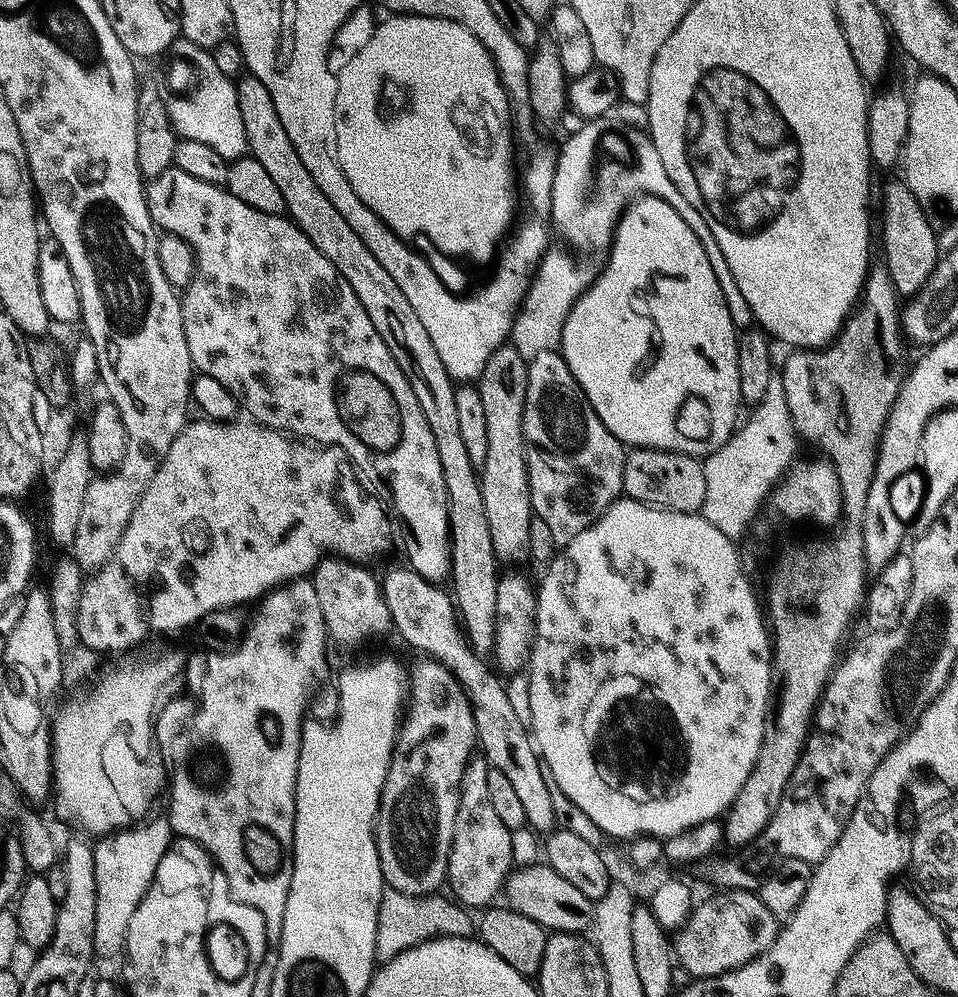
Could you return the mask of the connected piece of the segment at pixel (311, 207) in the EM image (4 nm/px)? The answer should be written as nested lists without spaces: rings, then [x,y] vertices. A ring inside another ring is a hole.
[[[251,74],[243,75],[236,85],[249,153],[265,167],[266,174],[277,183],[289,219],[319,253],[335,266],[341,279],[354,290],[375,330],[398,362],[399,368],[406,374],[411,373],[412,364],[415,362],[416,374],[425,383],[417,383],[415,390],[423,413],[426,414],[426,420],[434,424],[436,445],[440,451],[442,470],[448,487],[448,527],[452,546],[450,588],[454,593],[458,616],[471,648],[478,656],[491,657],[496,647],[496,611],[502,569],[496,565],[498,557],[492,527],[488,525],[484,513],[484,494],[481,481],[478,479],[478,469],[470,462],[470,454],[462,443],[462,434],[455,423],[458,420],[458,414],[455,412],[455,381],[445,370],[438,350],[434,349],[434,342],[430,341],[430,334],[426,333],[426,328],[422,325],[421,316],[414,310],[406,294],[402,294],[394,278],[382,268],[382,264],[367,249],[362,238],[355,234],[342,218],[342,214],[331,205],[330,200],[322,193],[320,185],[304,166],[290,136],[285,132],[270,90]],[[441,406],[448,406],[443,410],[443,416],[440,416]]]

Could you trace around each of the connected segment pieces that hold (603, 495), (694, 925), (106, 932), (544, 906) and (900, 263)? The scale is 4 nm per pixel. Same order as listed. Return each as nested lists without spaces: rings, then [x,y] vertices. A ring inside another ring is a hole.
[[[559,351],[543,352],[528,360],[528,384],[530,394],[526,394],[522,430],[534,434],[538,442],[524,442],[524,453],[528,463],[528,486],[532,495],[532,511],[535,519],[546,522],[554,533],[554,542],[557,549],[567,548],[578,534],[582,534],[590,526],[594,526],[600,519],[615,506],[624,496],[624,475],[626,474],[626,445],[606,430],[606,426],[590,406],[582,386],[574,378],[566,358]],[[548,432],[560,432],[560,440],[550,442]]]
[[[732,892],[709,904],[701,903],[693,911],[686,927],[675,937],[674,952],[679,967],[689,971],[697,981],[716,980],[765,956],[780,937],[781,931],[781,921],[770,914],[757,893],[755,896],[752,892]]]
[[[132,828],[129,832],[120,832],[117,836],[112,836],[109,840],[95,845],[97,953],[116,954],[125,947],[130,922],[154,882],[162,858],[170,850],[169,833],[165,832],[159,832],[156,828]]]
[[[547,866],[513,871],[506,885],[506,904],[514,911],[526,914],[526,918],[534,918],[534,922],[538,922],[545,930],[551,930],[553,933],[587,933],[587,928],[589,931],[593,927],[596,918],[594,901],[586,898],[586,894],[582,894],[578,886],[566,882],[562,874]]]
[[[897,182],[892,184],[884,192],[884,252],[888,255],[886,271],[892,278],[892,285],[896,287],[901,297],[916,296],[936,276],[936,266],[942,259],[942,245],[938,239],[936,230],[932,230],[931,224],[925,217],[925,209],[917,203],[907,184]]]

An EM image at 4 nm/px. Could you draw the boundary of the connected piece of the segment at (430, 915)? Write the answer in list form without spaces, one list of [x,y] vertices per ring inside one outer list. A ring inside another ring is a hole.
[[[391,890],[385,891],[384,900],[380,903],[376,939],[376,959],[381,965],[389,964],[406,950],[431,940],[438,940],[445,936],[467,940],[473,935],[473,913],[457,903],[455,899],[443,900],[442,897],[443,895],[437,894],[427,898],[417,898]]]

